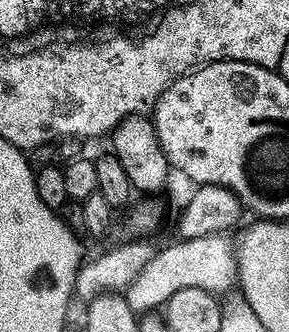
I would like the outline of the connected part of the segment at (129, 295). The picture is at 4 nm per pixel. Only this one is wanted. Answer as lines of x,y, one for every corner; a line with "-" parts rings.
215,235
190,240
175,240
175,245
167,249
159,248
154,257
135,279
124,290
126,302
139,315
149,314
165,306
170,296
181,288
204,288
210,294
223,295
236,285
238,267
236,249
231,238
226,235

